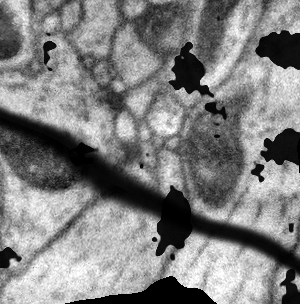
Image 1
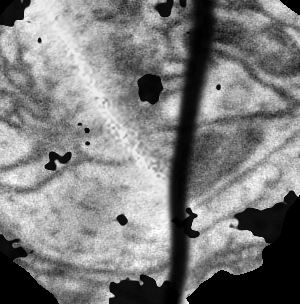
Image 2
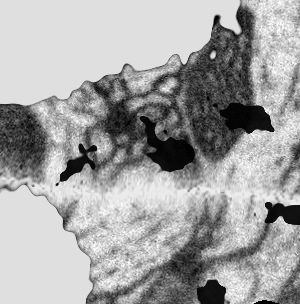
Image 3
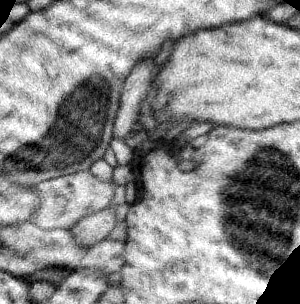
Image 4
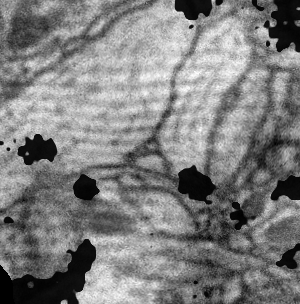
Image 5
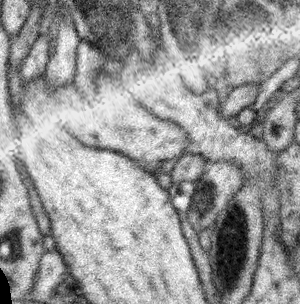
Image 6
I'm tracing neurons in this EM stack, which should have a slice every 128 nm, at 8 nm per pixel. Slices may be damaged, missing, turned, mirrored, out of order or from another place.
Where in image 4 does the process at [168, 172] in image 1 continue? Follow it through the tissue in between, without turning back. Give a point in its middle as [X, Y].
[134, 87]

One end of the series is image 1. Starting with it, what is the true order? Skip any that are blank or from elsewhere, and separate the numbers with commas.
1, 4, 3, 2, 5, 6

